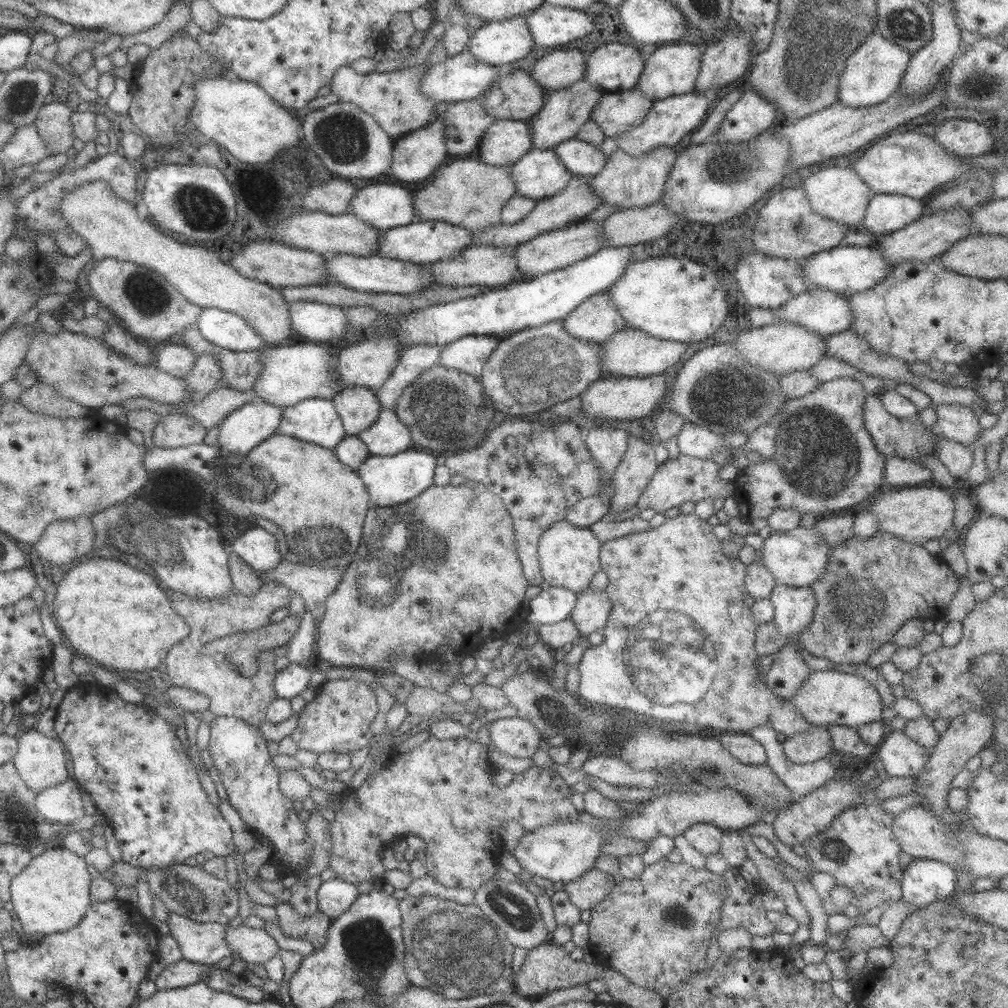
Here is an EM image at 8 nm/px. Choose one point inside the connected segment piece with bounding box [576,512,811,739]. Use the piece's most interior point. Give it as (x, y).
(679, 565)

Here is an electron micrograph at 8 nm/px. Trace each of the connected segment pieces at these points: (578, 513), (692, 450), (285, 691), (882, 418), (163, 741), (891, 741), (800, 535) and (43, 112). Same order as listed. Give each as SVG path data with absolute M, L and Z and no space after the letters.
M606 494L602 496L590 496L579 499L571 509L566 512L564 518L569 524L577 528L590 527L594 522L607 518L610 510L610 499Z
M689 421L682 424L681 430L675 438L680 454L686 454L693 458L710 458L724 446L724 440L720 434Z
M290 663L286 668L275 674L272 691L276 698L291 700L309 686L312 667Z
M877 393L866 395L863 403L863 420L866 431L871 435L874 447L877 452L888 457L899 457L906 461L911 460L913 463L921 464L919 458L923 455L934 455L936 452L937 434L920 421L919 415L913 418L897 419L895 416L888 414L883 409L882 402Z
M94 681L78 683L66 691L55 712L53 731L57 735L57 740L59 739L67 751L69 751L73 768L73 779L83 787L82 790L89 794L96 810L108 821L120 848L120 860L134 867L163 869L164 866L169 866L170 864L183 864L187 858L195 857L199 853L204 854L207 851L211 852L213 856L219 857L225 857L235 852L230 824L221 816L218 807L208 800L207 793L200 785L199 776L194 765L190 762L188 755L186 755L177 736L175 736L177 727L173 723L157 715L155 711L151 711L148 707L122 700L112 688L100 686Z
M890 731L877 748L877 758L889 777L915 777L930 757L930 750L913 743L913 740L907 738L901 731Z
M797 525L787 532L772 530L770 535L764 538L760 552L762 565L768 568L777 583L793 588L805 588L813 584L823 574L827 560L830 559L831 547L826 545L814 526L807 528Z
M49 99L37 112L36 120L32 123L36 132L47 148L47 155L65 154L73 144L71 132L72 103L59 103Z

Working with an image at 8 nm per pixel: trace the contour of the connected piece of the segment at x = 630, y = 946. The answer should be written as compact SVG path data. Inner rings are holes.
M667 859L644 865L640 877L618 879L608 894L590 908L586 951L598 965L611 967L635 986L655 991L663 986L675 988L701 967L713 930L720 924L724 898L726 886L721 875L707 869L695 869L683 861L671 863Z

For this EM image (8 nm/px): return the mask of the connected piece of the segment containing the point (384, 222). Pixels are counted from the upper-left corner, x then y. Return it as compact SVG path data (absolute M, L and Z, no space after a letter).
M371 184L361 190L355 190L355 195L351 199L350 212L361 222L379 231L387 231L390 228L411 224L419 220L414 211L413 190L407 190L407 186L399 184Z

